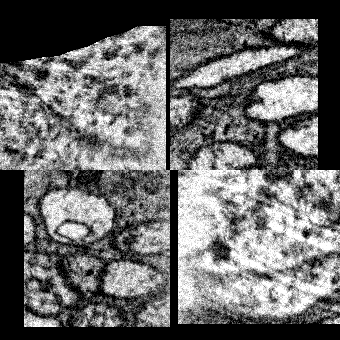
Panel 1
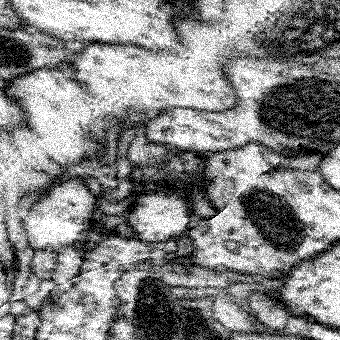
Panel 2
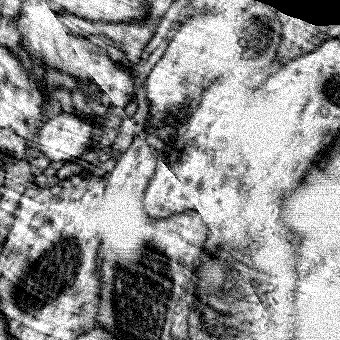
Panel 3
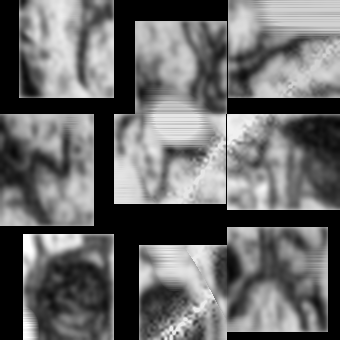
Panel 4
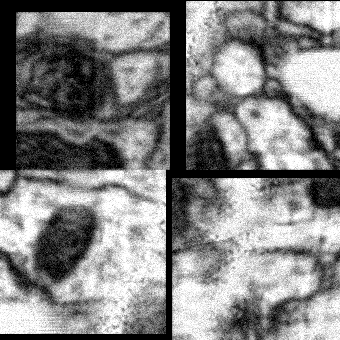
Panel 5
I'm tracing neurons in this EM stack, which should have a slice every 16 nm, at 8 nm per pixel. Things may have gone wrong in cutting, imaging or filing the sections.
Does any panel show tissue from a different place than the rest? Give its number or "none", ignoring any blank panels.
1

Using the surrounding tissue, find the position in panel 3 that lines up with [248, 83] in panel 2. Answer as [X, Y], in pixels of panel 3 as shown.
[175, 228]

